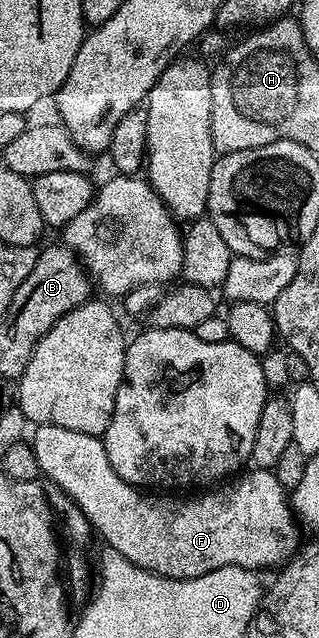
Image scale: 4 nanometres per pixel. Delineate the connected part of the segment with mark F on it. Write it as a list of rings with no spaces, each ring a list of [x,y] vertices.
[[[36,425],[34,427],[31,445],[34,455],[38,462],[40,473],[52,484],[59,487],[60,491],[67,495],[68,498],[86,515],[88,523],[99,530],[100,534],[105,538],[104,542],[110,549],[121,553],[127,560],[133,564],[137,564],[141,568],[145,568],[150,574],[159,574],[162,578],[178,580],[181,578],[196,578],[197,576],[205,576],[205,572],[213,572],[217,568],[225,568],[226,566],[240,566],[246,570],[256,572],[262,571],[262,566],[275,566],[286,563],[300,549],[299,530],[296,515],[293,513],[293,507],[289,501],[288,491],[283,489],[283,485],[277,480],[277,476],[270,470],[261,470],[251,468],[242,476],[236,477],[234,480],[224,481],[222,484],[216,485],[214,488],[204,489],[196,498],[167,498],[171,496],[159,496],[163,498],[150,498],[150,493],[130,485],[127,481],[122,480],[121,476],[116,474],[116,470],[109,463],[108,453],[105,452],[102,439],[98,435],[89,433],[76,432],[73,429],[61,428],[57,425]]]

